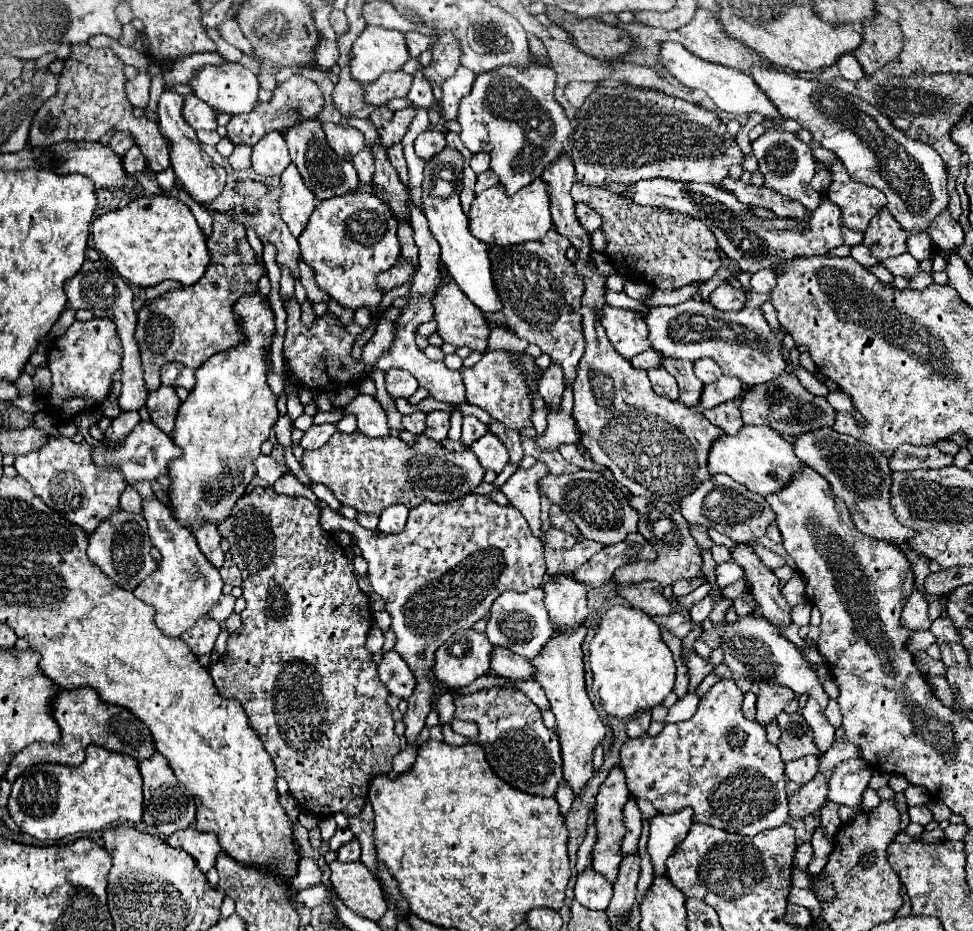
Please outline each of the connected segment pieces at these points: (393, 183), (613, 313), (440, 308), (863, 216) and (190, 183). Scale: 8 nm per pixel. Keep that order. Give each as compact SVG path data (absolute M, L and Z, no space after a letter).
M376 141L374 145L370 145L370 151L376 159L376 173L374 173L374 187L378 189L378 197L388 203L388 207L392 209L394 217L398 221L408 219L408 215L404 213L404 197L408 197L408 193L404 193L404 187L400 185L398 177L396 177L396 169L392 169L388 157L386 157L386 147Z
M602 305L598 309L598 323L606 329L612 347L624 357L632 359L642 351L648 351L648 325L642 313Z
M448 269L440 271L440 283L438 289L432 297L432 307L434 307L434 321L438 323L438 335L444 339L444 343L450 343L454 347L470 347L476 349L480 353L486 351L486 343L488 343L488 335L490 335L490 327L482 317L482 311L468 301L468 297L456 287L456 281L450 277Z
M838 157L830 165L832 183L828 189L828 199L840 207L842 211L842 223L848 225L848 229L854 231L866 231L870 219L886 207L886 195L876 189L862 183L852 181L850 173L838 161Z
M164 91L158 103L158 125L164 137L170 141L170 159L172 159L172 169L176 177L180 179L184 191L202 207L208 207L210 201L214 201L222 191L224 191L224 181L226 181L226 171L224 167L216 165L206 151L200 147L200 141L196 137L196 131L186 123L182 117L182 105L184 97L174 93L174 91Z

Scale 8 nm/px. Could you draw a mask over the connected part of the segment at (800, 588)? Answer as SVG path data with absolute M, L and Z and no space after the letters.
M794 575L784 587L782 587L782 597L786 599L786 603L790 605L790 607L796 607L796 605L800 605L800 603L804 603L806 601L806 597L804 597L804 579L802 579L802 575Z

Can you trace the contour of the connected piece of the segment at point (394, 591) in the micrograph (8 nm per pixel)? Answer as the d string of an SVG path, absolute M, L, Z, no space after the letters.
M464 495L452 503L422 503L414 509L410 509L408 525L402 533L382 533L378 529L370 531L360 527L356 521L348 521L346 517L334 513L326 501L318 501L320 507L320 525L334 533L334 531L348 531L362 551L362 557L368 561L368 577L372 589L386 601L386 611L392 617L392 631L398 637L398 643L394 647L396 653L408 663L412 675L416 677L416 689L412 697L408 699L408 713L404 715L406 725L406 737L408 747L402 749L396 755L394 767L390 775L400 775L400 771L408 771L412 767L416 757L416 737L424 727L424 719L430 713L432 705L432 693L434 693L434 671L436 649L456 631L470 629L476 621L488 615L488 609L492 601L504 593L504 591L528 591L532 587L538 587L544 581L546 575L546 563L544 563L544 545L538 537L532 535L526 519L518 509L512 509L512 505L498 505L490 501L486 495Z

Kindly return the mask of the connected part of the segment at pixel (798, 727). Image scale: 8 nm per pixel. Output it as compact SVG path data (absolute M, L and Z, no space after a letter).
M780 713L778 715L778 725L782 729L778 749L780 749L784 761L806 757L806 755L820 757L820 749L814 743L812 727L806 725L806 721L800 713L794 713L794 715Z

